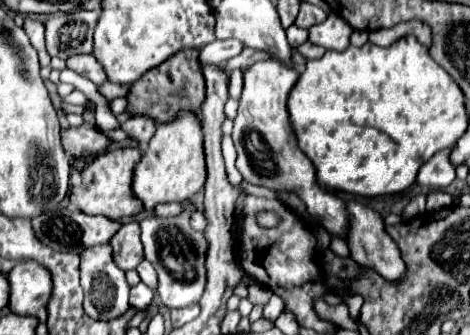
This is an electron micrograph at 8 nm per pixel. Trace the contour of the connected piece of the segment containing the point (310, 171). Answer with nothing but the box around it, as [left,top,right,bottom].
[233,59,349,239]

